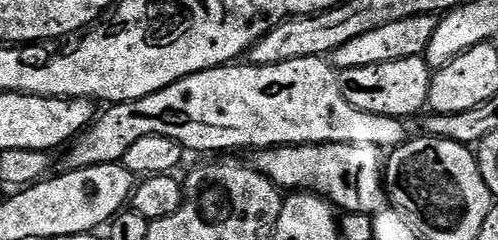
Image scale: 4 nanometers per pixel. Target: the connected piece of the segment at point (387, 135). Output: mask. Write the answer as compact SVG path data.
M313 55L263 67L238 66L242 65L213 67L184 77L148 97L107 106L106 112L103 115L101 112L65 152L65 170L75 171L92 165L121 163L124 153L128 153L128 149L132 149L132 145L136 145L140 137L153 135L168 137L181 143L187 152L218 151L214 153L238 153L234 151L241 147L298 147L302 143L376 145L383 149L397 149L411 138L412 132L405 127L407 124L403 120L356 109L356 105L352 105L348 97L344 97L338 80L339 72L325 58Z

